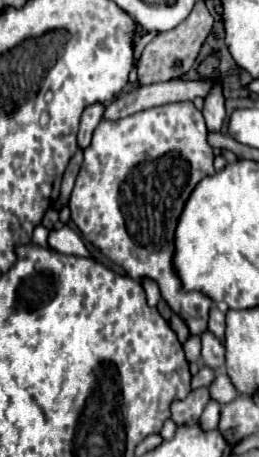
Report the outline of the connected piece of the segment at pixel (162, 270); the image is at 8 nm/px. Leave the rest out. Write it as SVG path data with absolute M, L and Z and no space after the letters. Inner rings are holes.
M193 101L167 103L133 113L125 119L103 119L93 131L91 145L85 149L85 161L69 199L71 219L79 227L83 239L97 247L113 263L121 265L129 277L153 279L159 285L167 305L185 321L191 335L201 335L201 331L207 329L211 299L197 291L183 291L181 281L171 265L175 249L173 239L187 197L203 177L213 173L213 149L207 143L207 127L201 111L193 105Z

